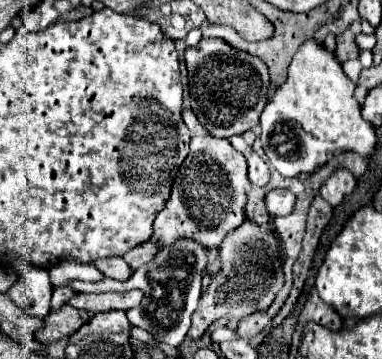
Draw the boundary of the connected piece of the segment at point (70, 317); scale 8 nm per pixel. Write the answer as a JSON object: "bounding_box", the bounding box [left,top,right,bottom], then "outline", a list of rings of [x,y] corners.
{"bounding_box":[37,306,89,342],"outline":[[[71,306],[51,310],[51,314],[47,314],[47,318],[45,318],[45,326],[37,332],[37,340],[39,342],[53,342],[53,340],[71,336],[87,320],[89,320],[89,312],[77,310]]]}

